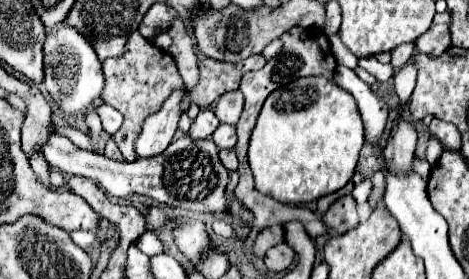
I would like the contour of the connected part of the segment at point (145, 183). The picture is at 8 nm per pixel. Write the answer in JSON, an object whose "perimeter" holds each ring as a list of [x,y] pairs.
{"perimeter":[[[50,135],[44,145],[44,159],[52,169],[58,169],[66,175],[82,175],[98,183],[106,193],[114,197],[128,195],[146,195],[158,203],[178,207],[194,213],[216,213],[224,215],[230,211],[226,201],[228,169],[222,167],[218,157],[218,147],[212,139],[196,141],[190,135],[184,135],[168,145],[168,149],[150,159],[138,159],[134,163],[118,163],[104,155],[76,147],[64,135]]]}

